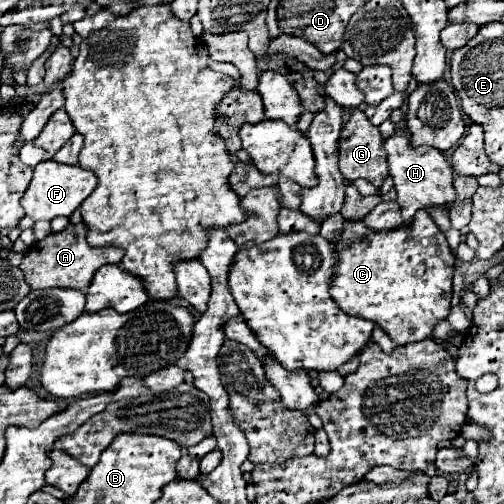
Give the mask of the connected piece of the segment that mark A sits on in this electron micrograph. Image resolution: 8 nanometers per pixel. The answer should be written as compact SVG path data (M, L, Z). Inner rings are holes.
M68 224L62 232L52 232L44 240L36 242L26 254L20 264L24 272L26 284L32 290L38 288L72 288L84 292L94 276L94 272L104 264L120 264L124 250L120 248L92 248L86 242L86 224Z

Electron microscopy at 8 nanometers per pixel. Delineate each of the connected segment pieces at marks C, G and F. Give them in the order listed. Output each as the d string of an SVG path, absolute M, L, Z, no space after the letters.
M418 210L412 224L382 232L370 230L362 220L344 220L342 232L334 238L334 250L338 254L338 264L334 266L330 280L332 300L344 312L376 322L398 346L428 338L434 324L448 316L452 300L454 254L444 238L444 232L438 230L426 210Z
M348 108L348 110L350 110L350 120L344 122L340 132L340 172L348 182L356 178L364 178L364 180L370 180L376 188L380 188L384 178L388 176L380 130L358 108Z
M44 160L34 168L34 176L30 186L22 196L22 208L26 216L32 220L52 220L56 216L70 216L98 186L98 178L92 170L84 170L82 166L60 164L54 160Z

